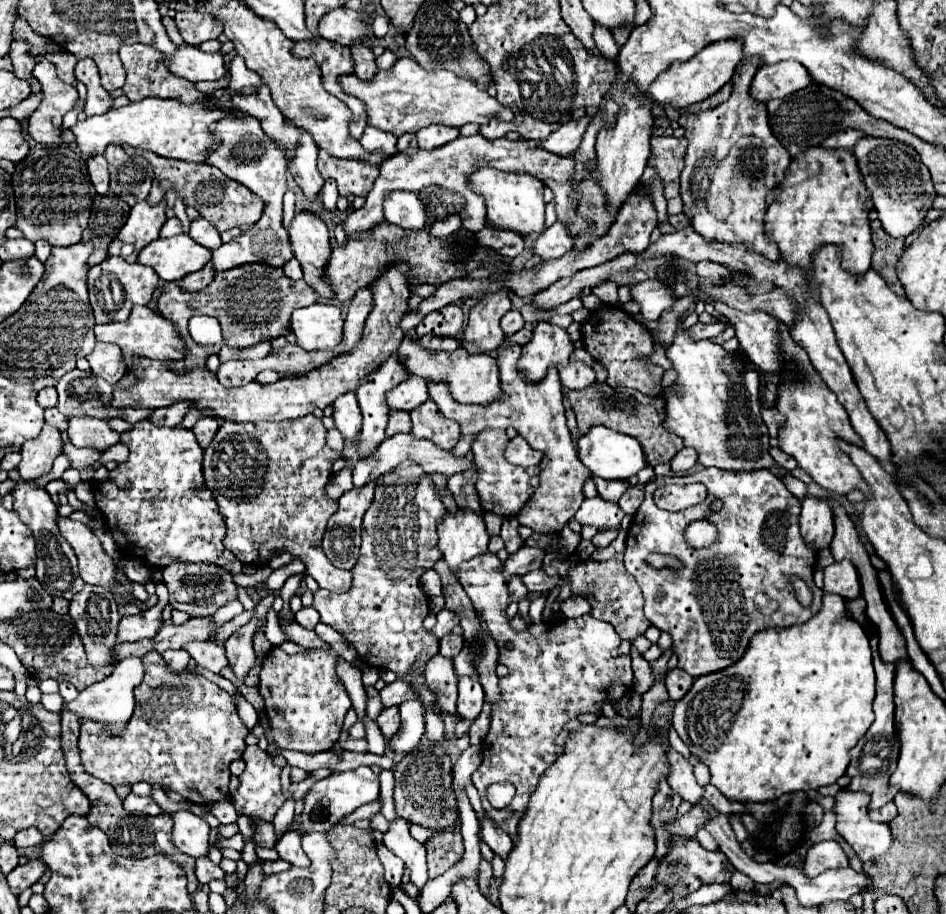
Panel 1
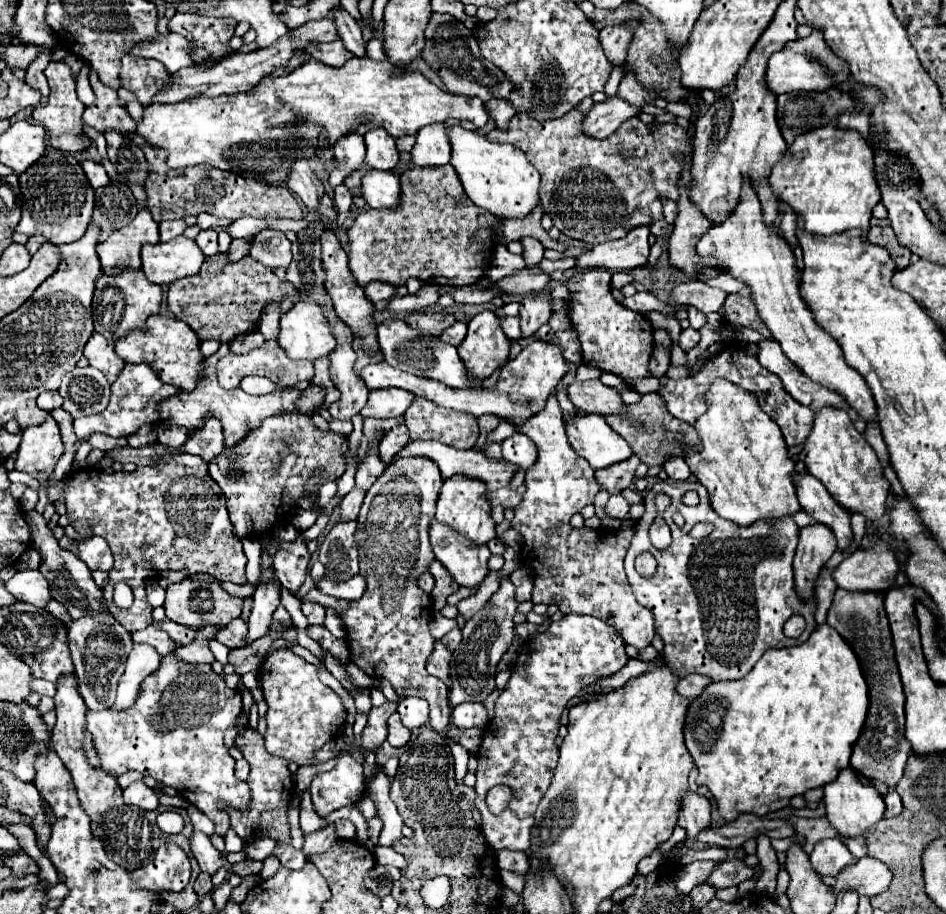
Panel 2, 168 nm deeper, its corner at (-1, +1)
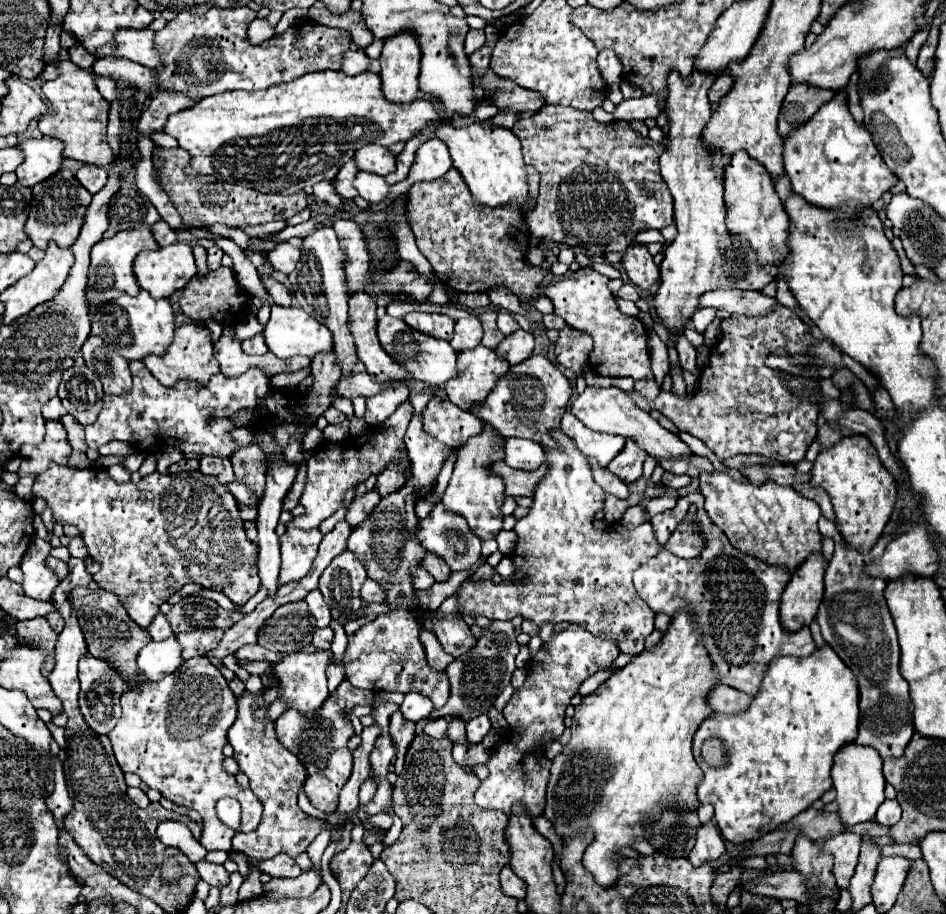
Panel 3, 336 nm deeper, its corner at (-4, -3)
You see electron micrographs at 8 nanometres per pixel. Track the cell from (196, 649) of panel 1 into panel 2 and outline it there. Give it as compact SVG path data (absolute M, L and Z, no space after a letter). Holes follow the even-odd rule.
M163 618L161 622L157 622L159 626L163 626L165 628L165 632L171 636L171 640L175 640L177 644L181 644L181 646L185 646L185 644L189 644L191 640L193 640L193 630L191 628L187 628L187 626L181 626L181 624L175 624L175 622L171 622L171 620L167 620L167 618Z

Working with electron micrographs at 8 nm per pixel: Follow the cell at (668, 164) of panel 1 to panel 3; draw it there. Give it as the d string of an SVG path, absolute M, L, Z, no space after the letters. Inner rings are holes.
M546 104L530 118L516 120L512 132L522 142L524 162L540 174L538 204L526 218L532 236L556 244L584 246L590 254L600 256L604 252L622 252L634 242L636 234L674 222L674 202L658 166L664 144L636 134L630 124L602 124L594 120L592 112Z

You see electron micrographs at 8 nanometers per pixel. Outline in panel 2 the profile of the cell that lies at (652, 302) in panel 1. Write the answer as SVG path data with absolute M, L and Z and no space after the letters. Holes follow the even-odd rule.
M693 280L693 282L687 282L687 284L675 286L675 290L671 292L671 298L677 304L695 306L703 314L709 314L709 312L717 312L723 306L723 302L727 298L727 292Z

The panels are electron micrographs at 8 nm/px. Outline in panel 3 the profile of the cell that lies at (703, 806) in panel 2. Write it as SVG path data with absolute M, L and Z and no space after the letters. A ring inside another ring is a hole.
M706 822L706 824L696 828L696 844L688 854L688 860L692 864L718 860L724 852L726 852L724 840L712 822Z

